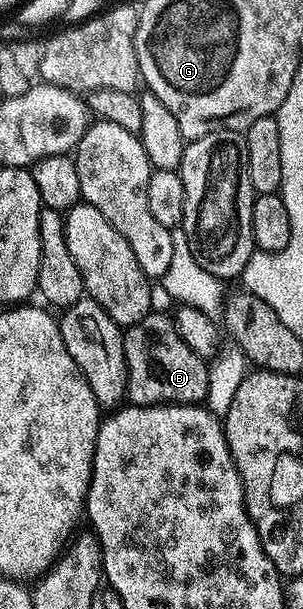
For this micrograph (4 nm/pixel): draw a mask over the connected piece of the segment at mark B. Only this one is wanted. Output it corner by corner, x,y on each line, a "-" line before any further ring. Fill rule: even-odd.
151,313
146,315
144,321
125,328
122,340
126,358
126,399
133,406
149,407
168,403
198,405
205,400
208,393
208,373
210,372
207,360
203,356
197,355
192,349
188,349
188,345
184,345
184,337
180,337
174,320
169,314

